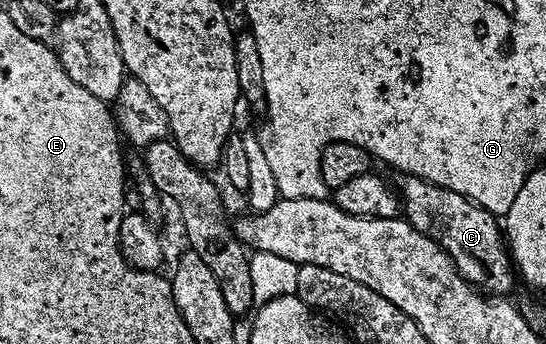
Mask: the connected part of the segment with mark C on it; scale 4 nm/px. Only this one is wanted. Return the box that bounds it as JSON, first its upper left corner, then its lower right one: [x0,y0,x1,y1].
[397,176,513,296]

